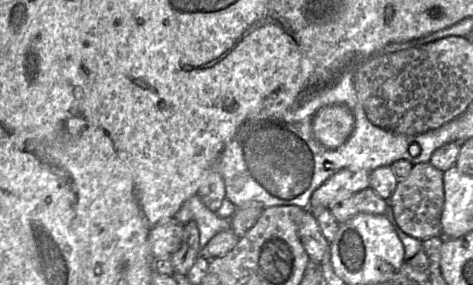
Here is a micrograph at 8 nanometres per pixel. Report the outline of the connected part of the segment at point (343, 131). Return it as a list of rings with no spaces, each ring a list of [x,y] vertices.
[[[329,105],[317,111],[312,120],[315,138],[328,149],[341,147],[354,130],[355,118],[345,105]]]

